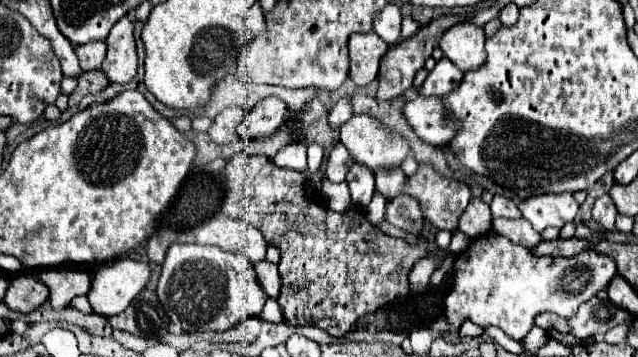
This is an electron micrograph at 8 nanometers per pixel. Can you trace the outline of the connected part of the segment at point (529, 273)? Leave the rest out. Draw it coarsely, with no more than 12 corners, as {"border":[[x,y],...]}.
{"border":[[497,234],[457,256],[447,320],[521,340],[607,290],[595,250],[537,258]]}

